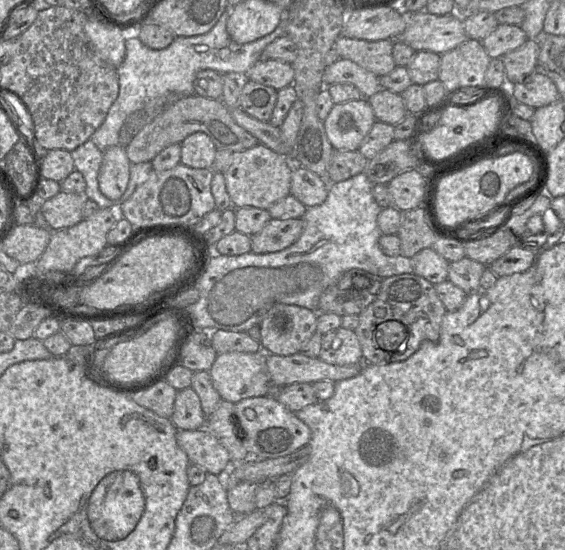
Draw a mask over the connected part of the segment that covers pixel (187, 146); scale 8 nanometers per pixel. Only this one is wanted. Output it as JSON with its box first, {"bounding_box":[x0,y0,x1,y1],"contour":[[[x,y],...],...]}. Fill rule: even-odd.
{"bounding_box":[181,132,217,168],"contour":[[[203,132],[187,136],[181,143],[181,163],[187,167],[212,168],[217,148]]]}

